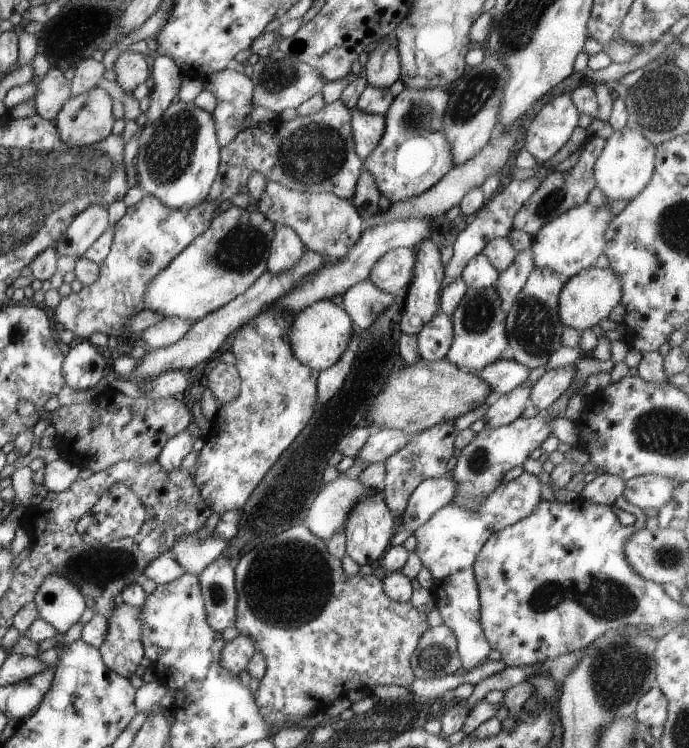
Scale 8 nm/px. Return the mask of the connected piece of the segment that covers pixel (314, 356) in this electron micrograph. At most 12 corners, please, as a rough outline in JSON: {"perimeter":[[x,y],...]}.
{"perimeter":[[317,300],[293,318],[291,352],[323,371],[347,348],[345,310]]}

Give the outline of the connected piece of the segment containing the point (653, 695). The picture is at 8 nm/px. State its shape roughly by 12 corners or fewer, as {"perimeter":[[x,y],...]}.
{"perimeter":[[653,686],[639,698],[633,716],[651,728],[663,725],[667,700]]}

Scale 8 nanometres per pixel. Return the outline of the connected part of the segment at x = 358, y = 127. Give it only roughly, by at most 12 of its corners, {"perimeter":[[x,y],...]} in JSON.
{"perimeter":[[351,109],[354,152],[366,158],[385,128],[383,115]]}

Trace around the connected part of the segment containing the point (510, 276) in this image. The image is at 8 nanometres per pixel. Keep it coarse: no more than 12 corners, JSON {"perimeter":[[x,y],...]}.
{"perimeter":[[531,249],[517,253],[493,288],[505,313],[531,270]]}

